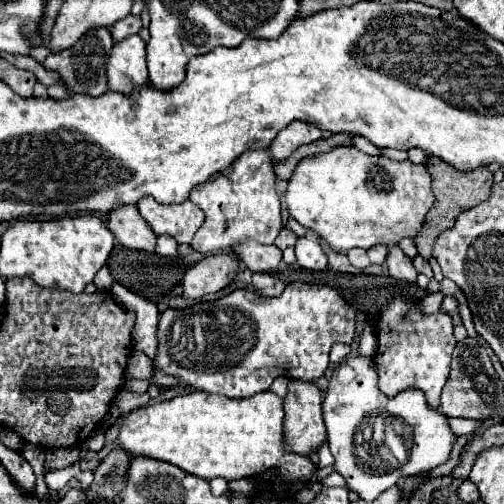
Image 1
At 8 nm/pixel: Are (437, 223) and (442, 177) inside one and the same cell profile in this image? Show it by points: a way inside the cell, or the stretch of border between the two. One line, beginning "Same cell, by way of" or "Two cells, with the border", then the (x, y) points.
Same cell, by way of (439, 213)

